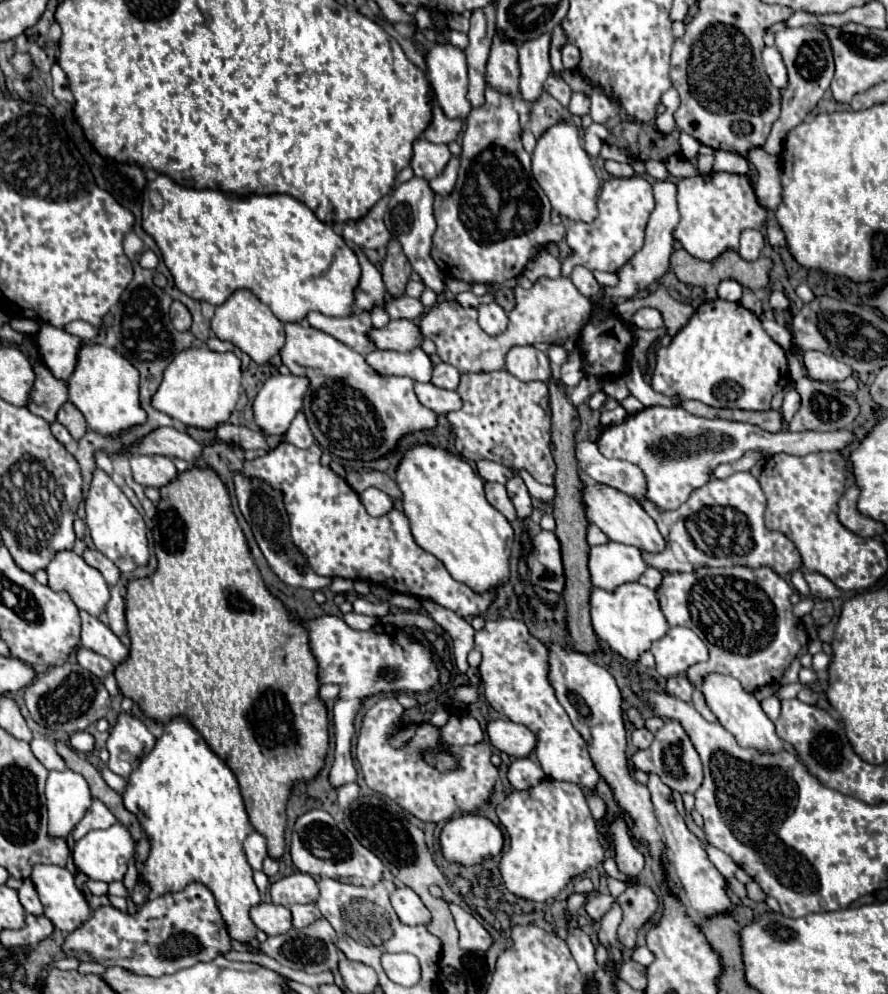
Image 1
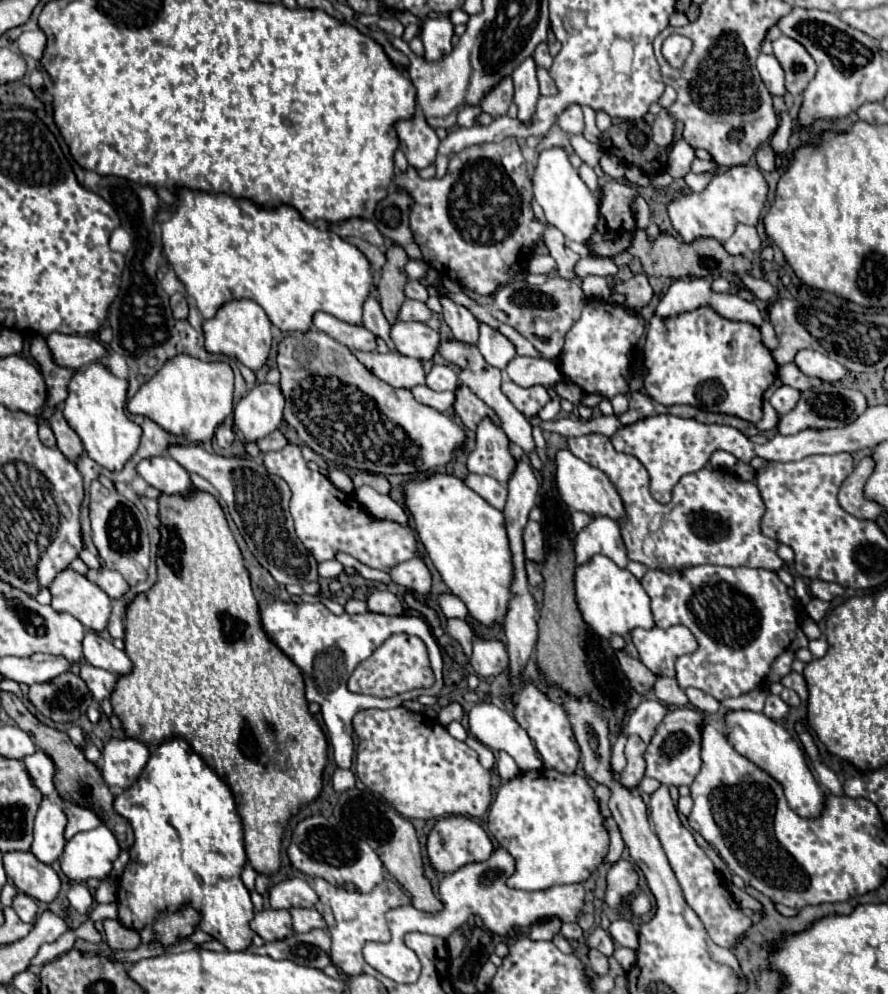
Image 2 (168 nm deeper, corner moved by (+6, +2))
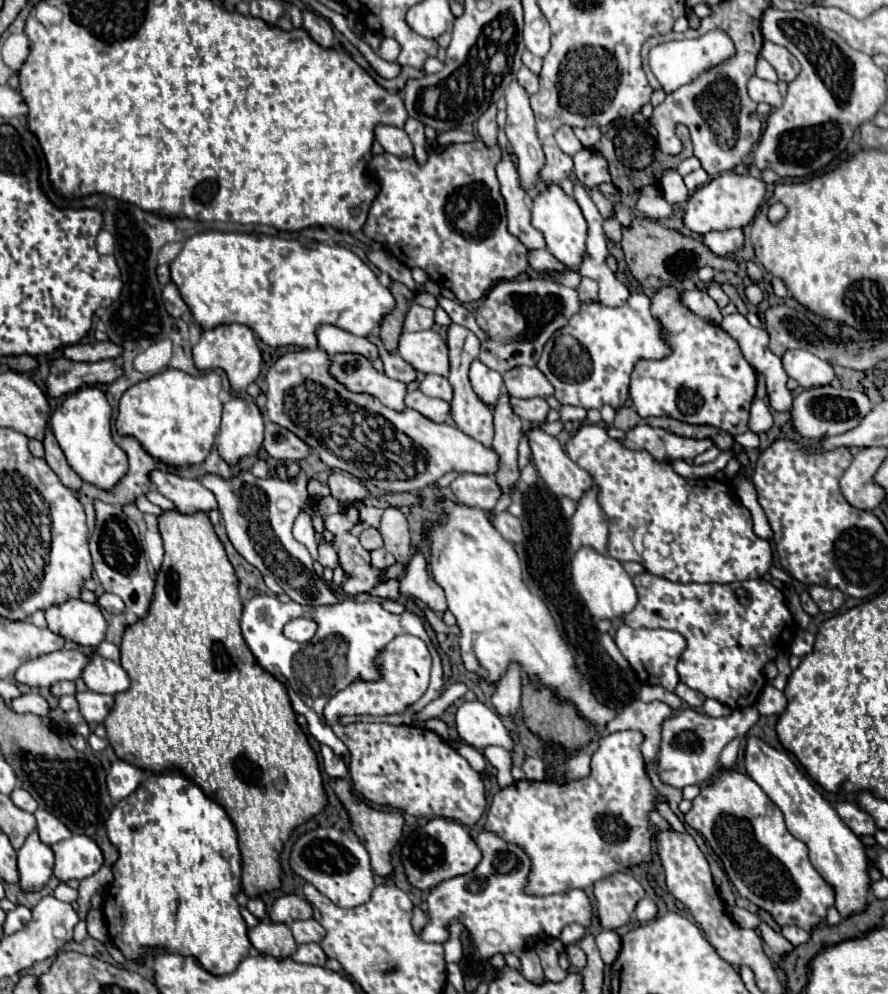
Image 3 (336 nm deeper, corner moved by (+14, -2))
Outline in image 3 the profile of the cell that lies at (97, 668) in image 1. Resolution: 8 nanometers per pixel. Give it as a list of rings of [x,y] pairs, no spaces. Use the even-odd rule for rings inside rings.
[[[83,690],[75,694],[79,702],[79,712],[87,724],[101,724],[109,710],[113,708],[113,696],[97,694],[93,690]]]

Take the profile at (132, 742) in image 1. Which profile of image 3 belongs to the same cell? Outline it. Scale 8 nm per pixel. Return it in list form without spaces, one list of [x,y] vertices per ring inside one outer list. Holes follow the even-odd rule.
[[[115,760],[107,774],[107,790],[113,800],[123,800],[135,792],[143,780],[145,772],[125,760]]]

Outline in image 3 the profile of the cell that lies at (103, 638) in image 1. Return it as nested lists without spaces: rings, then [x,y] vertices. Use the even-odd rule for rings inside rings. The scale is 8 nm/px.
[[[89,652],[89,666],[83,670],[83,680],[89,690],[111,696],[129,688],[127,672],[117,662],[101,658],[95,652]]]

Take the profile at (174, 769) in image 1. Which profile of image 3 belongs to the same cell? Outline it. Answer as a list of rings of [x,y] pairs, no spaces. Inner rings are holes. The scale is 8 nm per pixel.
[[[177,770],[147,772],[141,788],[113,808],[107,818],[107,836],[119,848],[119,860],[113,864],[115,880],[103,900],[111,942],[131,960],[155,954],[155,946],[163,946],[165,952],[175,950],[183,956],[197,956],[211,974],[233,972],[247,956],[251,942],[235,900],[235,892],[241,890],[237,832],[223,806]]]

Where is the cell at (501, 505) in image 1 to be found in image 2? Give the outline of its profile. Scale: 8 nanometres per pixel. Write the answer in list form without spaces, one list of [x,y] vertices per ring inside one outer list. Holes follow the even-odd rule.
[[[467,474],[467,478],[463,480],[471,490],[475,490],[481,498],[485,498],[491,506],[503,510],[505,500],[507,500],[507,490],[505,486],[495,480],[493,476],[479,476],[479,474]]]

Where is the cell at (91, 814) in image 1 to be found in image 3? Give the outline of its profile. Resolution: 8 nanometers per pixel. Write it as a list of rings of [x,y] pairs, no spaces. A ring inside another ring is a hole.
[[[37,810],[35,812],[35,818],[37,818],[39,838],[47,846],[53,846],[59,840],[65,840],[65,838],[71,838],[73,836],[71,830],[59,818],[53,818],[53,814],[49,814],[47,810]]]

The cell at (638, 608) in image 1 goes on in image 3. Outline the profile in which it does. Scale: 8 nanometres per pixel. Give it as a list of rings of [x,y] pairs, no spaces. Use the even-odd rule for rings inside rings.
[[[579,548],[571,564],[571,580],[575,592],[585,602],[589,614],[595,620],[619,620],[637,604],[637,590],[621,562],[607,554],[599,554],[593,548]]]

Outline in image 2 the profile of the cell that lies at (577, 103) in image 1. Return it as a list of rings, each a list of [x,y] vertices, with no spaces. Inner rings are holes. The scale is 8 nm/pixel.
[[[569,106],[569,110],[565,110],[565,114],[561,114],[557,124],[567,134],[581,134],[585,128],[581,106]]]

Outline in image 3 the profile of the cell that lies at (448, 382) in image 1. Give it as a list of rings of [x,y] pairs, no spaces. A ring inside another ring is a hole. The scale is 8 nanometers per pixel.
[[[427,374],[425,380],[419,384],[419,390],[427,396],[443,398],[447,402],[451,402],[451,398],[453,398],[453,388],[449,386],[449,380],[439,374]]]

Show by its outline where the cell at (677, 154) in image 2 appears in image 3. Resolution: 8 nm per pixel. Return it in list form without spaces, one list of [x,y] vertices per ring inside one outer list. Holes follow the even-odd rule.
[[[665,170],[665,174],[661,176],[661,190],[671,204],[687,200],[687,188],[683,184],[683,176],[677,170]]]

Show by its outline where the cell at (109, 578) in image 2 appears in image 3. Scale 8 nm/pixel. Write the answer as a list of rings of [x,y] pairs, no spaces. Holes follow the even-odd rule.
[[[103,592],[99,596],[99,606],[111,614],[121,614],[125,610],[125,604],[121,602],[121,598],[117,598],[117,594],[109,594],[109,592]]]

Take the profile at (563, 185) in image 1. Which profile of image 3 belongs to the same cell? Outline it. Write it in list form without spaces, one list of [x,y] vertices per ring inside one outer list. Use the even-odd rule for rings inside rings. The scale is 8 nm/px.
[[[549,184],[543,192],[537,194],[537,198],[533,200],[531,206],[531,222],[537,230],[543,232],[545,242],[547,242],[547,250],[553,252],[555,258],[559,258],[567,268],[571,270],[579,270],[581,262],[583,262],[583,252],[585,252],[585,240],[587,240],[587,222],[583,218],[583,212],[579,208],[579,204],[575,202],[575,198],[567,196],[563,192],[563,188],[559,184]]]

